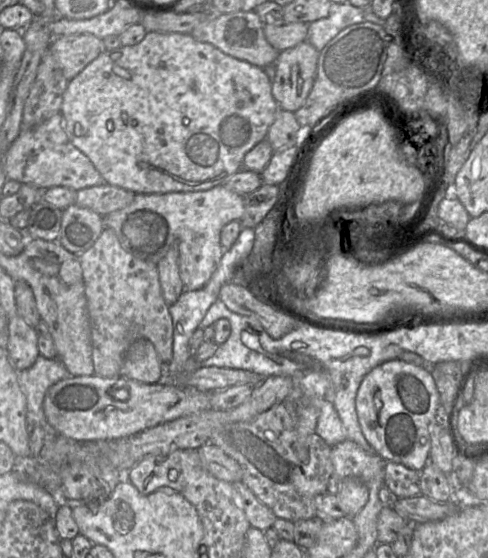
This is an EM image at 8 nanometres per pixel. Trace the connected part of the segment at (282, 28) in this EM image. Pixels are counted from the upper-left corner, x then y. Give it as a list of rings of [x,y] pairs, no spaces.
[[[282,18],[263,24],[263,32],[270,45],[280,52],[306,40],[308,24],[310,23],[286,22]]]

